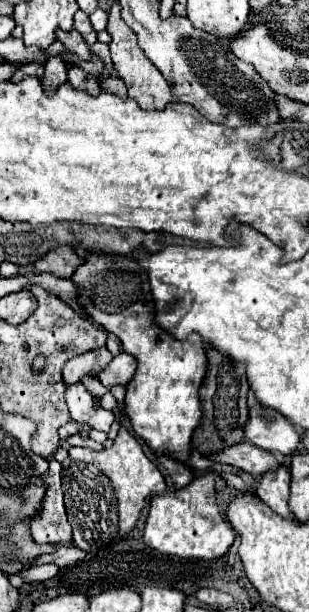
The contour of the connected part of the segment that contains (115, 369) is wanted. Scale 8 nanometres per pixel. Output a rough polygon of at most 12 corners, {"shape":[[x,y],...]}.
{"shape":[[120,353],[96,377],[110,389],[126,385],[136,359]]}

